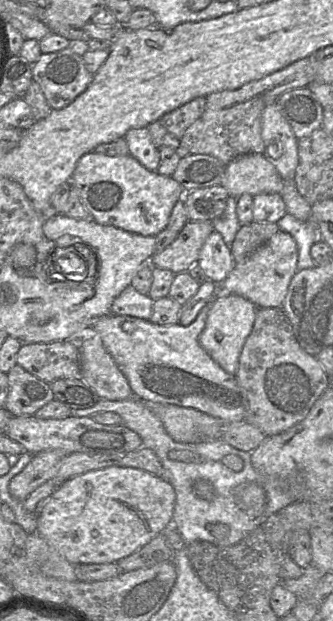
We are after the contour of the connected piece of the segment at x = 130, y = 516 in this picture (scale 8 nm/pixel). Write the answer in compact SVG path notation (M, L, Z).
M109 466L61 483L38 518L37 533L73 565L116 563L172 525L173 486L145 470Z

